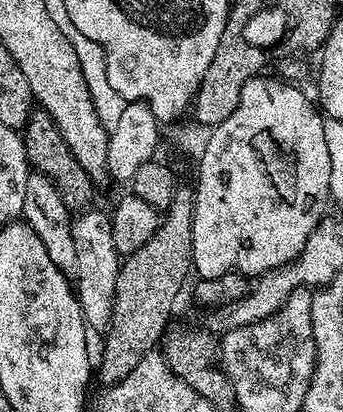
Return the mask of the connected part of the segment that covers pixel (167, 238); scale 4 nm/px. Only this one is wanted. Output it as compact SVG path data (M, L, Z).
M183 184L176 185L175 195L173 200L167 205L165 213L162 215L157 232L153 232L153 236L149 236L149 240L141 248L137 248L137 252L126 255L125 261L119 267L119 275L117 276L117 288L113 296L113 316L111 323L108 324L105 331L107 339L103 342L103 355L98 355L97 358L97 382L100 382L100 387L106 388L112 386L115 382L120 382L125 376L129 376L129 372L133 372L133 368L137 368L137 364L141 364L141 360L147 354L152 353L162 343L168 329L169 323L167 321L171 318L171 309L175 306L175 301L179 298L179 293L183 290L183 285L187 282L187 273L190 275L193 270L193 263L191 261L191 249L193 248L193 212L195 211L195 192L190 185L183 186Z

